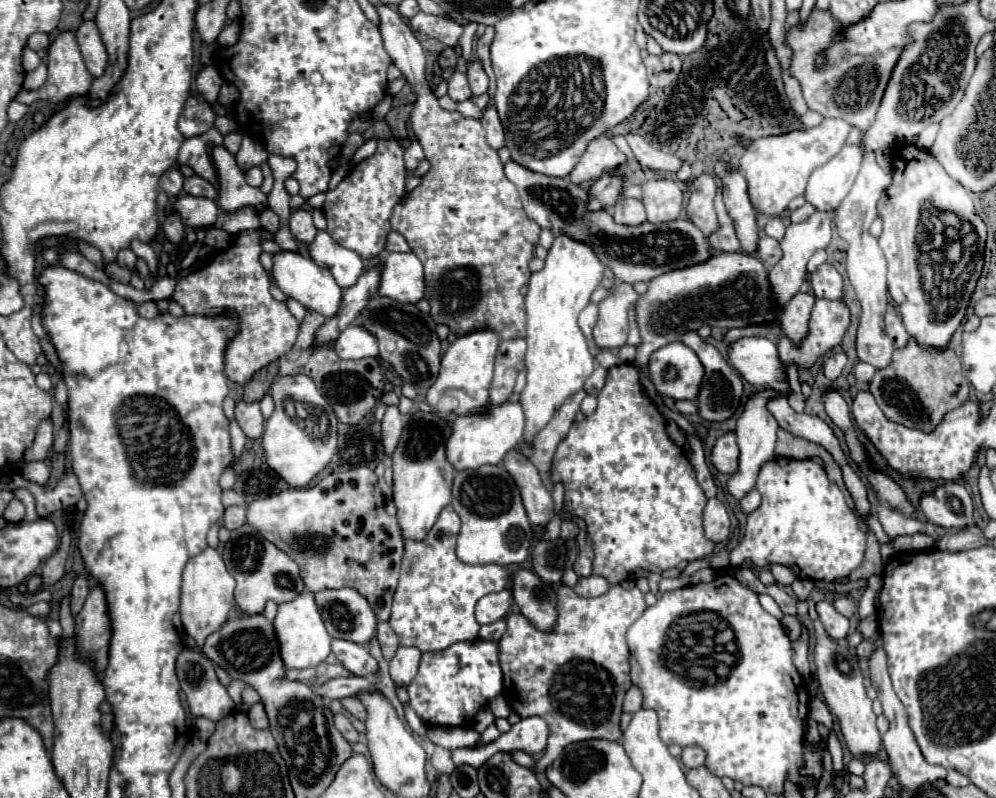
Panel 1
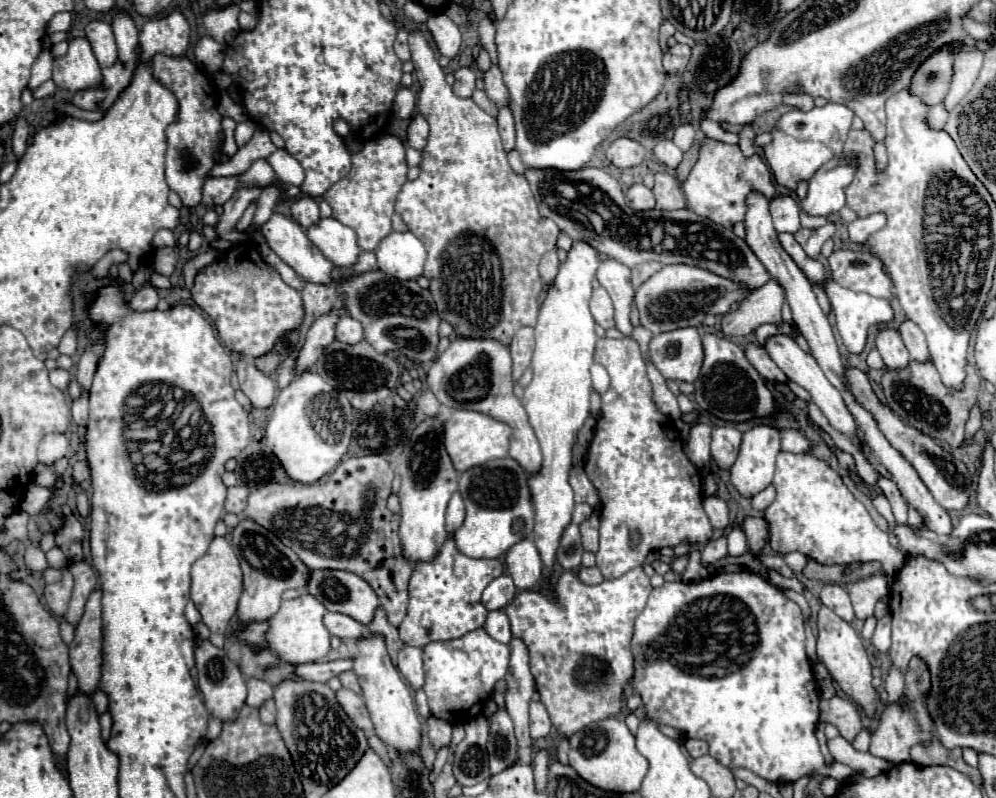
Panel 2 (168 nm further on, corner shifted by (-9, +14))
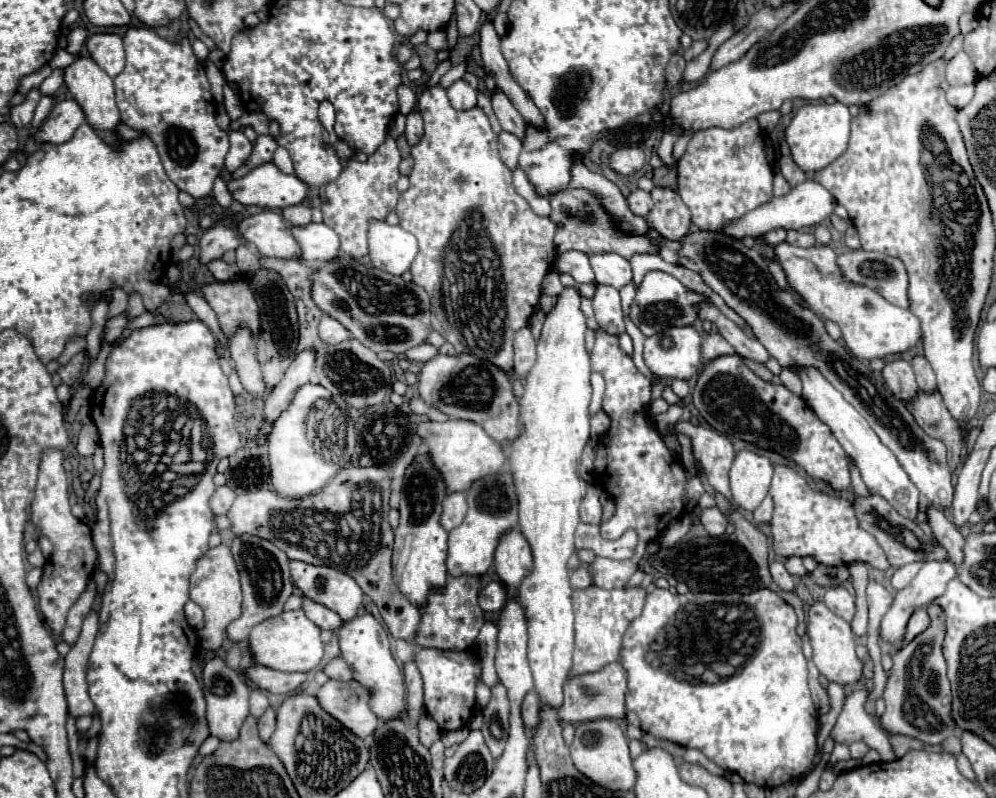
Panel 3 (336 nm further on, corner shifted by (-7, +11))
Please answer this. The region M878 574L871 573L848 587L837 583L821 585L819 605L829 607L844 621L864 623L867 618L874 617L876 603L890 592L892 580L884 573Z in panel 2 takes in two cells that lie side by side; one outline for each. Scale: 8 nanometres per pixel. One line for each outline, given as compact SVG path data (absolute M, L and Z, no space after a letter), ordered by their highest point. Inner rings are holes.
M871 573L847 587L856 621L861 624L867 618L874 617L876 603L889 595L892 580L884 573L878 574Z
M824 584L821 585L821 602L819 605L829 607L835 614L839 615L844 621L855 623L856 617L853 610L850 595L847 587L841 584Z

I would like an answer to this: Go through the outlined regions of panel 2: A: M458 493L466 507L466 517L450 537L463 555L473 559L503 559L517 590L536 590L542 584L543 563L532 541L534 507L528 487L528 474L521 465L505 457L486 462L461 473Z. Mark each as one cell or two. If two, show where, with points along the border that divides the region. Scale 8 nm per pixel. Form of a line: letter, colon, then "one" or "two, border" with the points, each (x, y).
A: two, border (531, 540), (529, 538), (519, 540), (503, 558)

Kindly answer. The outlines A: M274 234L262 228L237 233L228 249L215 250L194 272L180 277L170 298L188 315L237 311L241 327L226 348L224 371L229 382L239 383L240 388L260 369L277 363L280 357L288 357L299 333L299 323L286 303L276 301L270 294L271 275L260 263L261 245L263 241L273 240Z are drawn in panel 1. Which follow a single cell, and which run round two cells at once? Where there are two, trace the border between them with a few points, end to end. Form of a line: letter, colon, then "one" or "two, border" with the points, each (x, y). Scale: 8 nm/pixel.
A: one

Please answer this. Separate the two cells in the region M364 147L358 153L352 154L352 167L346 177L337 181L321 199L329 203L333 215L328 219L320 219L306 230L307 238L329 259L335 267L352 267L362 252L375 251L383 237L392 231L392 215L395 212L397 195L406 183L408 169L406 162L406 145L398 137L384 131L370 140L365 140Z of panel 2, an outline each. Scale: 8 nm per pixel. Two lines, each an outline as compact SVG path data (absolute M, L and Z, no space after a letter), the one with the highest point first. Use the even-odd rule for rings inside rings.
M384 131L364 143L361 151L352 154L352 167L347 176L325 191L321 199L333 209L331 218L351 227L362 252L368 252L375 251L381 239L392 231L397 195L408 180L410 167L406 162L406 145L398 137Z
M320 219L315 225L307 228L306 235L337 268L352 267L362 253L355 231L337 219Z

